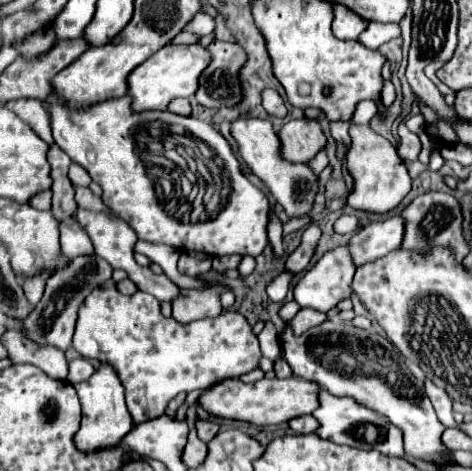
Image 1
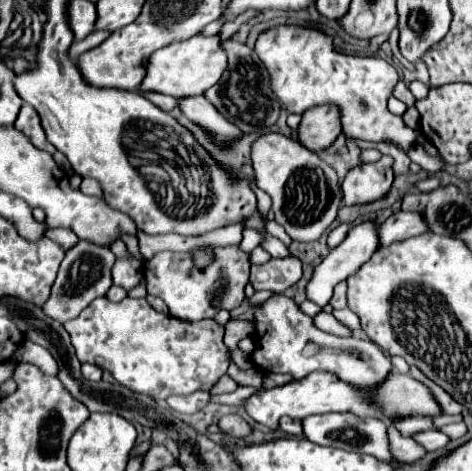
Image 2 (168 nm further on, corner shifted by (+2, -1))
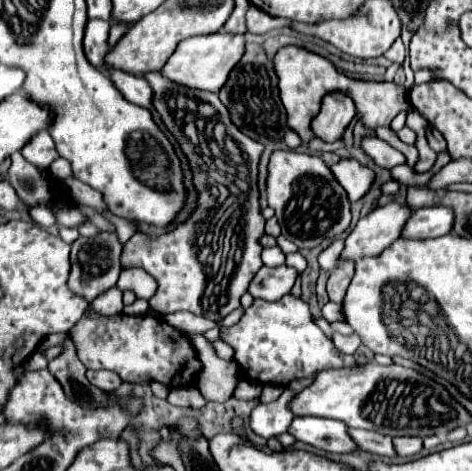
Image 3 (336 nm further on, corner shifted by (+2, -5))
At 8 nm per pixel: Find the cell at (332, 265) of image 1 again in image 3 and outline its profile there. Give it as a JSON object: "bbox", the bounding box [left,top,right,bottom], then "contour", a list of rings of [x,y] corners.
{"bbox":[341,202,411,260],"contour":[[[399,202],[377,206],[367,216],[363,216],[351,230],[351,234],[345,240],[341,260],[357,260],[363,256],[381,254],[401,236],[401,230],[405,228],[405,222],[411,214],[411,208]]]}

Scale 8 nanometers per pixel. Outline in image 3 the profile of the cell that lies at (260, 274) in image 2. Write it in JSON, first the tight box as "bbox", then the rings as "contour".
{"bbox":[249,266,297,302],"contour":[[[263,266],[249,284],[249,294],[253,298],[261,298],[267,302],[275,302],[289,294],[297,278],[297,270],[289,266],[277,266],[277,268],[267,268]]]}

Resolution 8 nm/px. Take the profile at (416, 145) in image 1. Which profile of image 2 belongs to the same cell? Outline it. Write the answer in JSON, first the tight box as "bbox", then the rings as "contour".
{"bbox":[255,24,419,152],"contour":[[[283,24],[283,26],[273,26],[259,34],[255,52],[269,70],[271,76],[271,86],[281,104],[289,112],[299,112],[303,114],[305,110],[321,104],[333,104],[333,98],[353,98],[353,138],[359,140],[369,140],[369,142],[393,142],[401,152],[409,152],[413,144],[417,142],[419,132],[409,128],[401,116],[395,116],[387,110],[387,98],[391,96],[393,86],[397,84],[399,76],[397,70],[383,58],[379,56],[349,56],[341,54],[333,46],[333,38],[323,34],[317,28],[309,26],[293,26],[293,24]]]}

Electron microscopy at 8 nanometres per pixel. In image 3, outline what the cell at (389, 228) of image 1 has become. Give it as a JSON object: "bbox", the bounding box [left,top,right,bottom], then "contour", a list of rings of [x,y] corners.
{"bbox":[403,206,453,238],"contour":[[[431,206],[415,210],[403,228],[403,238],[437,238],[453,228],[453,210],[447,206]]]}

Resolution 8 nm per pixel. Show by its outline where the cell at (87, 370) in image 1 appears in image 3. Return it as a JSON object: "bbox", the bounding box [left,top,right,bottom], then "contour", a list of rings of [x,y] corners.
{"bbox":[87,370,123,392],"contour":[[[87,370],[87,378],[93,386],[105,390],[105,392],[113,392],[115,388],[119,388],[123,382],[117,374],[113,374],[111,370]]]}

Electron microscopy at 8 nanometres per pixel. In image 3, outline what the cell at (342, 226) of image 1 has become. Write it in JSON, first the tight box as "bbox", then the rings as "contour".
{"bbox":[319,240,343,272],"contour":[[[335,240],[329,248],[325,248],[319,254],[319,266],[321,266],[321,270],[331,272],[337,266],[337,260],[341,256],[341,250],[343,250],[343,240]]]}

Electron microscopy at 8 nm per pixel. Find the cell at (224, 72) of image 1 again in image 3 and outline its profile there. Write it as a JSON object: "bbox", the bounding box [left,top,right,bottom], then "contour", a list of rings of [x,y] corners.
{"bbox":[219,44,287,146],"contour":[[[247,44],[245,56],[233,68],[225,86],[219,90],[219,98],[231,112],[233,124],[249,138],[261,142],[263,146],[283,140],[287,132],[287,114],[279,98],[277,74],[273,70],[273,62],[267,58],[261,44]]]}

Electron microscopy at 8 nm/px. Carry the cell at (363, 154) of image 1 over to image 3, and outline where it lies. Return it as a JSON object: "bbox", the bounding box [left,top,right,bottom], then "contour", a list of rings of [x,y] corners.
{"bbox":[331,158,375,202],"contour":[[[343,158],[335,162],[331,166],[331,172],[337,178],[337,182],[345,188],[345,192],[349,194],[349,202],[357,202],[363,194],[367,194],[375,178],[371,168],[359,164],[353,158]]]}

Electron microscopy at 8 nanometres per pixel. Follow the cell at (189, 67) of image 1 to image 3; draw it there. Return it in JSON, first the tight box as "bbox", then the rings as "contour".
{"bbox":[161,32,245,92],"contour":[[[217,32],[207,36],[193,36],[189,40],[183,40],[173,56],[163,66],[161,74],[177,84],[195,88],[195,90],[209,90],[219,92],[221,86],[227,82],[229,72],[235,68],[235,64],[245,54],[245,34],[229,34],[229,32]]]}

